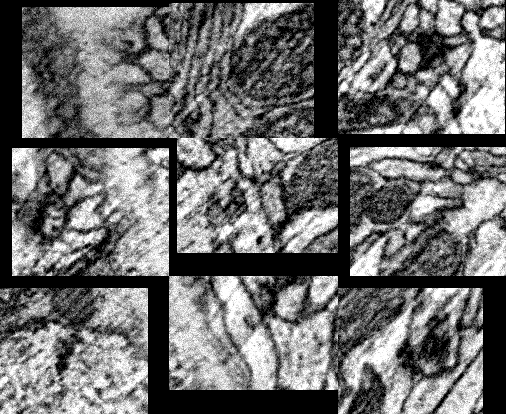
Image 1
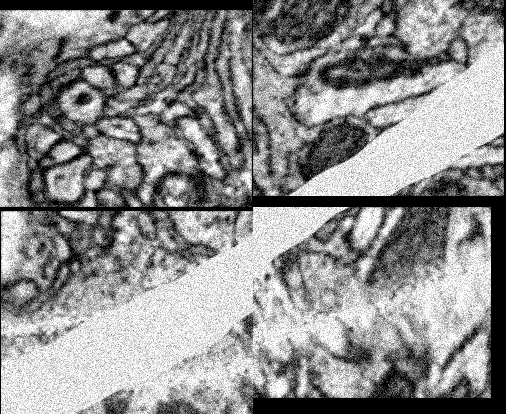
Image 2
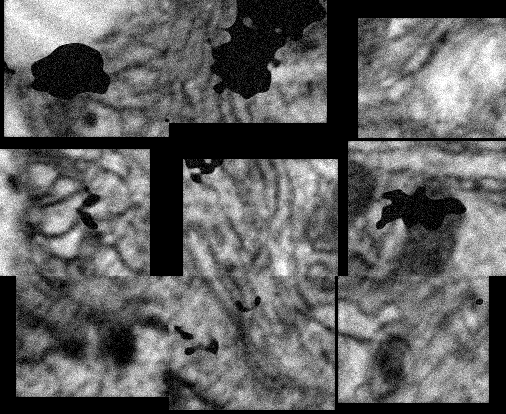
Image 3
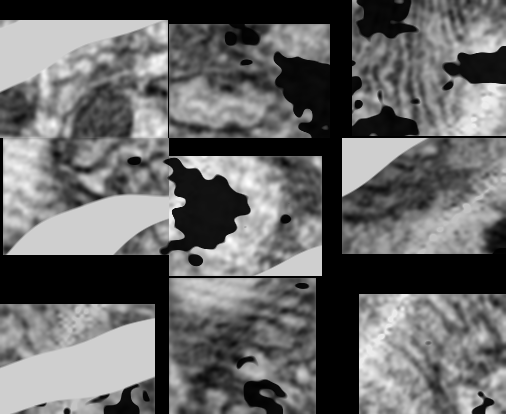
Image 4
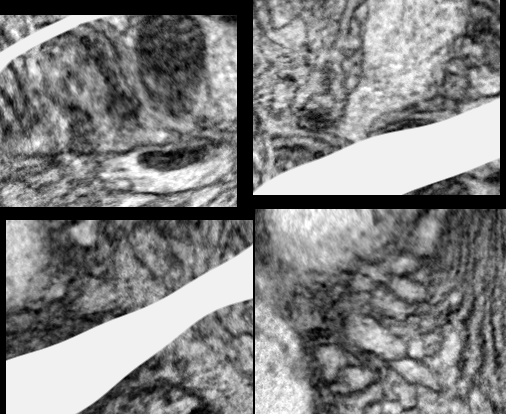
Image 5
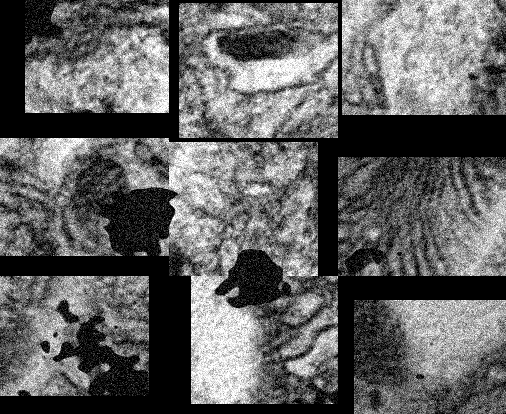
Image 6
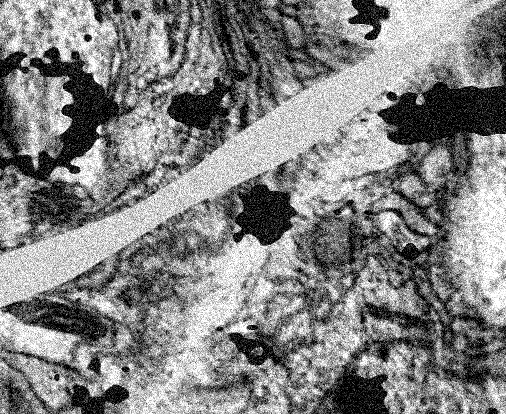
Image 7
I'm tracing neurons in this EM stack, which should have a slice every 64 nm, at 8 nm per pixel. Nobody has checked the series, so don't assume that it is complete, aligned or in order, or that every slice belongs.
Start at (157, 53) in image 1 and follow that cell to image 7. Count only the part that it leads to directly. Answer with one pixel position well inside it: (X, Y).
(290, 35)

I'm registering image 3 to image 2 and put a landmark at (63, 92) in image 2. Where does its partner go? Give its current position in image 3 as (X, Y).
(68, 113)

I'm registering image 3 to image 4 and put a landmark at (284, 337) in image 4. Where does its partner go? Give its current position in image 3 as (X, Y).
(141, 94)

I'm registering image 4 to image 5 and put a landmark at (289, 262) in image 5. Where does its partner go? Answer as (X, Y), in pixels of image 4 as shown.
(199, 323)

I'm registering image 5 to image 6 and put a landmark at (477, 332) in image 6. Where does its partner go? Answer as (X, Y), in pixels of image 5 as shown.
(347, 216)

